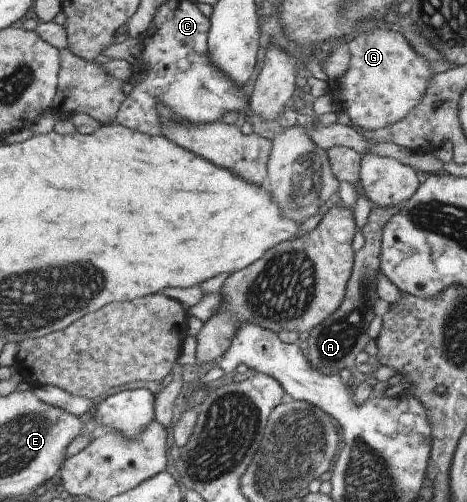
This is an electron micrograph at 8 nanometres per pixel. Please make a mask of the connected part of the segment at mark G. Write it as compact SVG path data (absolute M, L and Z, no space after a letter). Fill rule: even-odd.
M375 21L367 23L363 26L365 32L359 30L359 34L351 37L351 70L340 80L337 91L330 90L339 109L348 111L353 126L368 131L399 123L405 115L411 115L435 78L427 62L413 52L399 32L375 30L375 26Z

